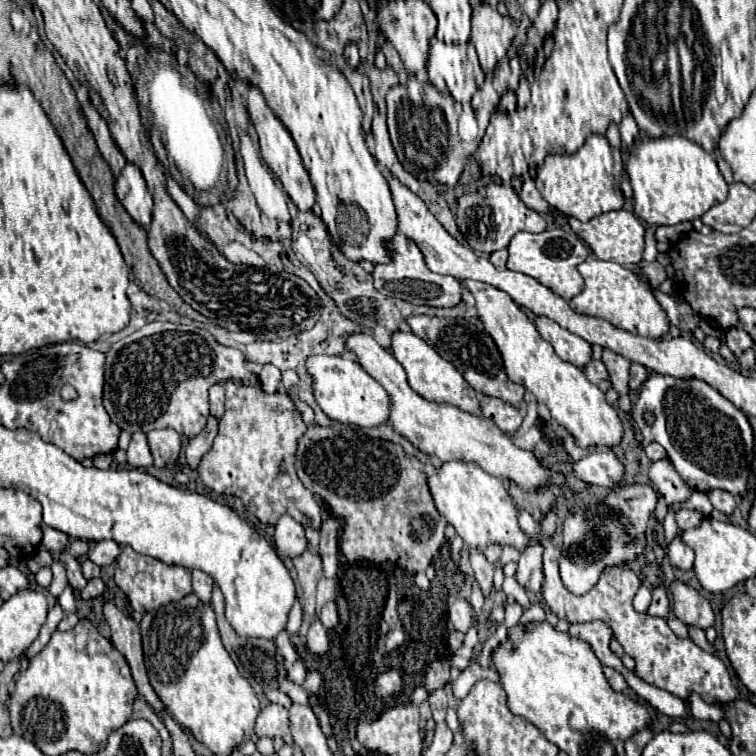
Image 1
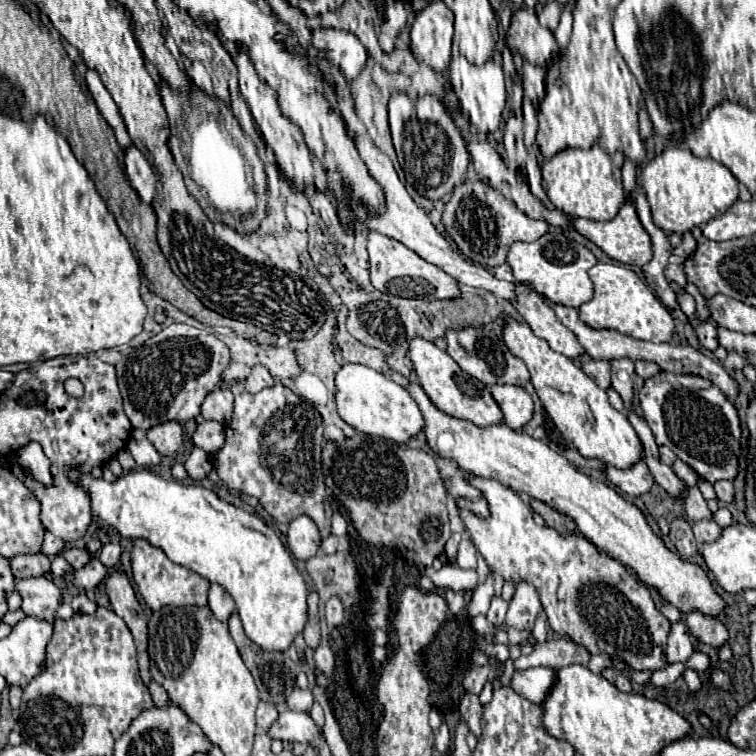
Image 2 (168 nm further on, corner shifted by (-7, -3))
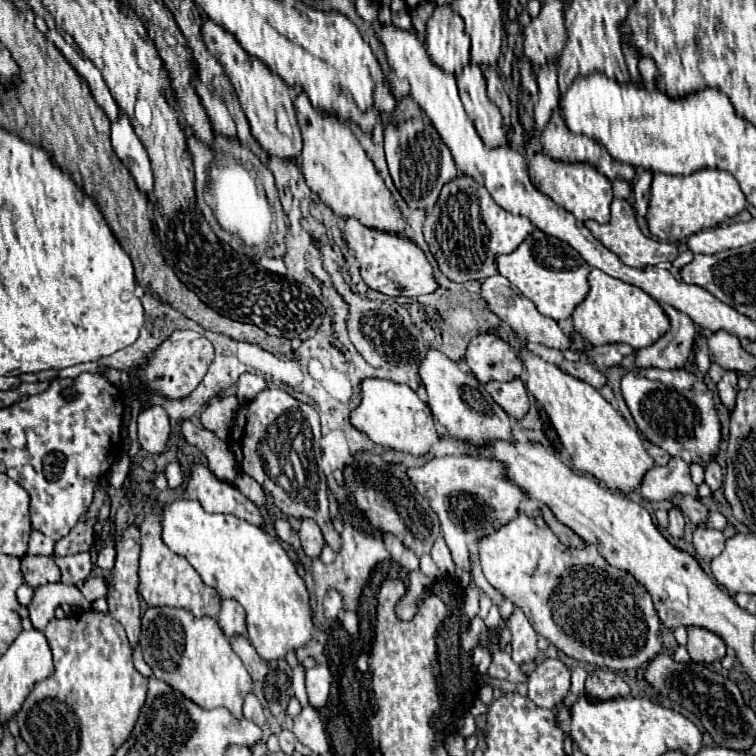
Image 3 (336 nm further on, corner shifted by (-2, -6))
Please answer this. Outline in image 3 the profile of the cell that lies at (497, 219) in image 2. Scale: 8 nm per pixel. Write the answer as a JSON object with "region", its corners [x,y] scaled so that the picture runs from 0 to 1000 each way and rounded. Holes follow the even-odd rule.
{"region":[[[607,233],[602,235],[602,241],[586,246],[581,267],[565,283],[560,304],[581,354],[594,370],[639,373],[642,368],[655,362],[657,339],[676,336],[708,304],[708,299],[700,288],[679,286],[665,278],[626,235]]]}

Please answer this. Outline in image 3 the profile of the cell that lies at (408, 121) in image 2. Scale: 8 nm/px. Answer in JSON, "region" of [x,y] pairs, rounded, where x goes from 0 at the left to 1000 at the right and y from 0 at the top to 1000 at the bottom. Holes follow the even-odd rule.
{"region":[[[565,153],[544,156],[533,164],[509,164],[509,206],[515,217],[517,235],[541,270],[541,275],[570,278],[581,262],[583,249],[604,235],[604,220],[599,214],[594,193],[583,185],[581,175],[573,169]]]}

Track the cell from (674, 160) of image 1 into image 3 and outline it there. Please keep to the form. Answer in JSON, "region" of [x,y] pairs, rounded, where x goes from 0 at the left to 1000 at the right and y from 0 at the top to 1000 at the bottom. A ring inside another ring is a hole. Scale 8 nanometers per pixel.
{"region":[[[930,222],[911,233],[885,233],[869,228],[864,230],[861,241],[856,296],[866,315],[896,323],[927,302],[940,302],[962,288],[970,288],[972,283],[985,278],[985,270],[988,265],[978,251],[978,243],[959,225]]]}

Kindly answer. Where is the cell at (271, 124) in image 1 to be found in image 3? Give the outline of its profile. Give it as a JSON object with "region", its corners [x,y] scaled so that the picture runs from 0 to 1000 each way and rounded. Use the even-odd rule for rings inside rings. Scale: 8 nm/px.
{"region":[[[271,24],[271,32],[269,32],[269,50],[274,50],[274,61],[279,61],[279,69],[290,77],[290,82],[295,85],[295,90],[298,90],[303,106],[306,106],[306,111],[311,116],[311,124],[316,130],[319,146],[324,148],[324,153],[329,159],[335,183],[345,190],[345,196],[356,206],[366,206],[369,212],[393,214],[393,206],[398,206],[398,175],[396,175],[396,167],[393,167],[388,135],[382,130],[382,114],[366,98],[361,98],[343,77],[327,71],[327,66],[313,56],[313,50],[308,45],[303,45],[295,34],[284,32],[276,24]],[[366,146],[377,146],[377,151],[382,153],[382,161],[388,167],[388,180],[385,183],[369,175]]]}

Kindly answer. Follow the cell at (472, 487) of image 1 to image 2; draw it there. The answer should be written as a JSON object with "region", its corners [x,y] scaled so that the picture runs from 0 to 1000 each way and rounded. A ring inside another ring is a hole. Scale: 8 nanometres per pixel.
{"region":[[[624,631],[622,639],[640,652],[648,668],[646,687],[608,676],[624,718],[646,750],[664,761],[667,769],[696,769],[709,776],[725,824],[738,840],[754,843],[775,856],[780,866],[802,864],[817,869],[839,888],[881,882],[886,821],[868,806],[860,779],[833,753],[794,731],[770,705],[751,708],[749,713],[722,694],[712,697],[704,687],[704,671],[659,636]]]}

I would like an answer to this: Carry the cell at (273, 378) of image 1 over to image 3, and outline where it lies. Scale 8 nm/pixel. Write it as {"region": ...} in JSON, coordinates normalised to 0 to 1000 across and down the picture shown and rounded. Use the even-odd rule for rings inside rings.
{"region":[[[324,492],[324,495],[316,497],[316,505],[313,505],[313,516],[311,516],[311,521],[313,521],[316,532],[321,534],[321,532],[329,532],[329,529],[332,529],[343,516],[348,516],[351,511],[353,511],[353,505],[351,505],[351,500],[348,500],[345,495]]]}

